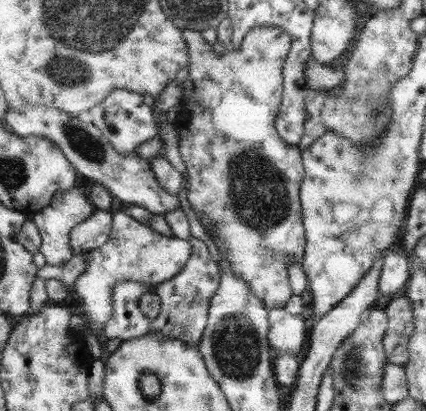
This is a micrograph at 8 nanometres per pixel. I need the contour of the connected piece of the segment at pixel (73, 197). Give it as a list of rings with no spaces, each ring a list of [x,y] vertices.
[[[80,180],[70,190],[59,190],[56,192],[52,197],[52,202],[48,206],[34,213],[31,221],[36,224],[36,228],[40,232],[42,238],[40,252],[46,258],[46,265],[62,266],[74,256],[69,243],[70,231],[79,222],[86,220],[86,218],[97,210],[89,201],[86,190],[86,182]]]

